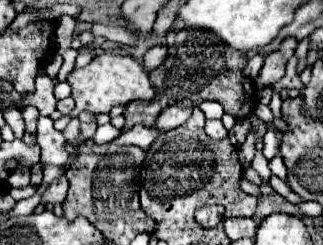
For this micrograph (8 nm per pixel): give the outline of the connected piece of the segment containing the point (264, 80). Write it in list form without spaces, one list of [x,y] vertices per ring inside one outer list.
[[[287,37],[287,39],[283,39],[283,43],[279,45],[277,51],[273,51],[265,57],[265,63],[263,63],[263,67],[261,67],[261,71],[255,79],[255,85],[259,89],[269,87],[269,85],[273,85],[275,81],[279,81],[283,77],[285,63],[289,61],[289,57],[293,57],[295,47],[297,47],[297,41],[293,37]]]

